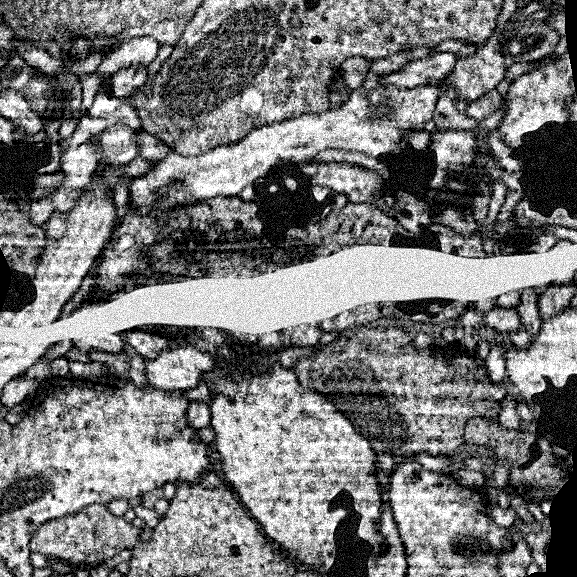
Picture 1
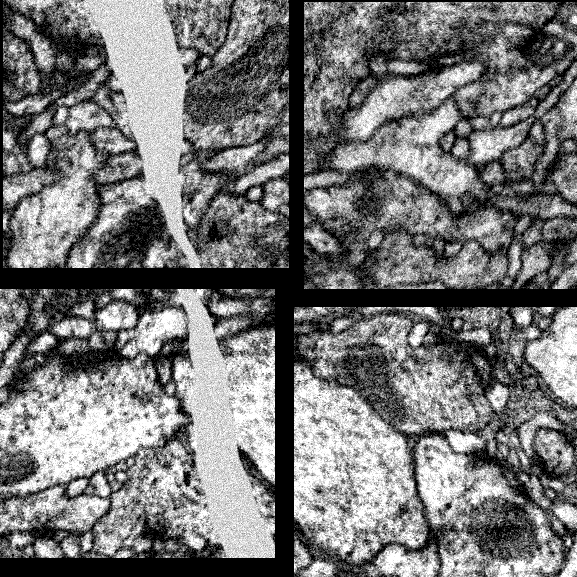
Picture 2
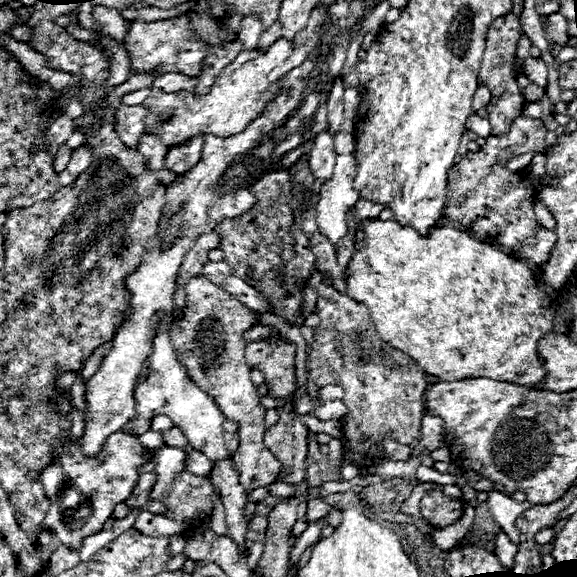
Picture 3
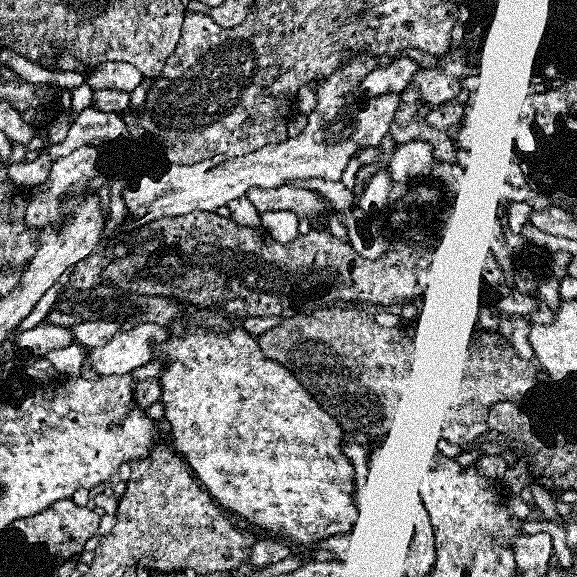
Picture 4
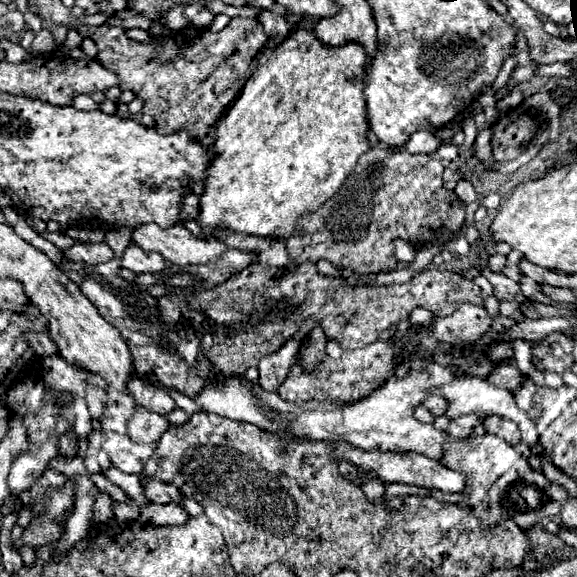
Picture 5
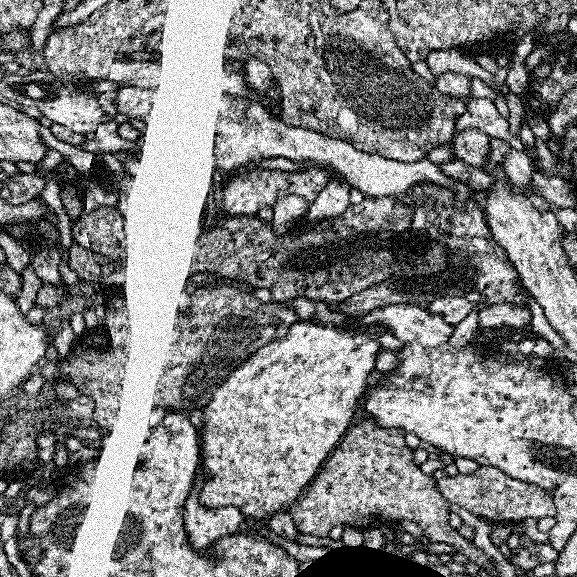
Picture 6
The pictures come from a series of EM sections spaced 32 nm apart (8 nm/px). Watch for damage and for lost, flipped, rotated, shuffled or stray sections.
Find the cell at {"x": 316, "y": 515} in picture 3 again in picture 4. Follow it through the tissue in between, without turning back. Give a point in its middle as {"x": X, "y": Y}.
{"x": 517, "y": 303}

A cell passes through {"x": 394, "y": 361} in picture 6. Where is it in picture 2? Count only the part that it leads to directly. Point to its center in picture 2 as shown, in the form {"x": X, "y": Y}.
{"x": 164, "y": 367}

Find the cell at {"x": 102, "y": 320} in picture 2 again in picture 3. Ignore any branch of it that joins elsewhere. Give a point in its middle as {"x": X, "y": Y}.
{"x": 323, "y": 158}

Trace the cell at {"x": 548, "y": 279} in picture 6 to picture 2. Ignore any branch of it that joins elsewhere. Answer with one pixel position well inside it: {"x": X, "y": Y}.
{"x": 42, "y": 227}

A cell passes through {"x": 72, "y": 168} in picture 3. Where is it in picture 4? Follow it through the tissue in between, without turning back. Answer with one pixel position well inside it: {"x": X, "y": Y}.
{"x": 115, "y": 101}

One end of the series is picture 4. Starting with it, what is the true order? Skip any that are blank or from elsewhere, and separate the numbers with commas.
4, 1, 6, 5, 2, 3

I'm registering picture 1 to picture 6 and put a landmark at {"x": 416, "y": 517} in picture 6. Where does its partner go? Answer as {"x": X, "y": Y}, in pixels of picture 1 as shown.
{"x": 160, "y": 573}

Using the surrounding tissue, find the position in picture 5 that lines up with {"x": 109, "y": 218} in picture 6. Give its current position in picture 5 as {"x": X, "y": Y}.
{"x": 441, "y": 306}

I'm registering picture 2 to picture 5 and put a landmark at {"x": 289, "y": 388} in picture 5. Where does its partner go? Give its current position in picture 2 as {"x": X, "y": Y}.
{"x": 320, "y": 202}

